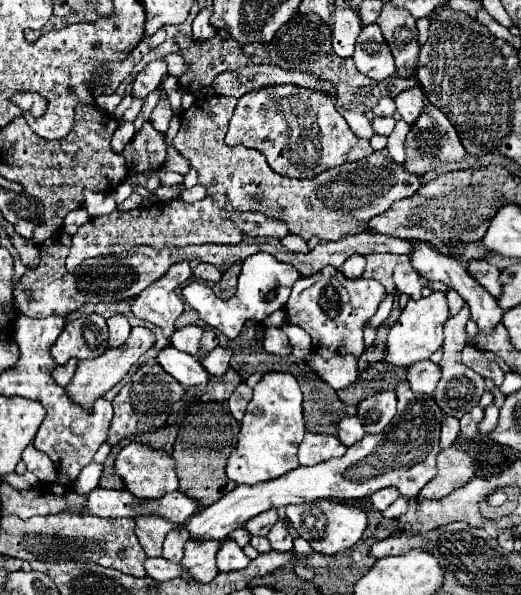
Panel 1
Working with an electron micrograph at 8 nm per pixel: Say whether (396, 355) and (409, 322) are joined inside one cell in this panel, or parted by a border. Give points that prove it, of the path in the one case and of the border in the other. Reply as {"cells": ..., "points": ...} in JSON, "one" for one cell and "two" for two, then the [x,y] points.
{"cells":"one","points":[[402,339]]}

